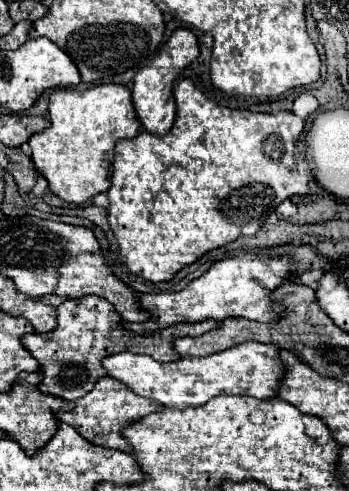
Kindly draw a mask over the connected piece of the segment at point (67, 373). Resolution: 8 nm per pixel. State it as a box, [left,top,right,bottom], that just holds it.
[22,296,220,400]

